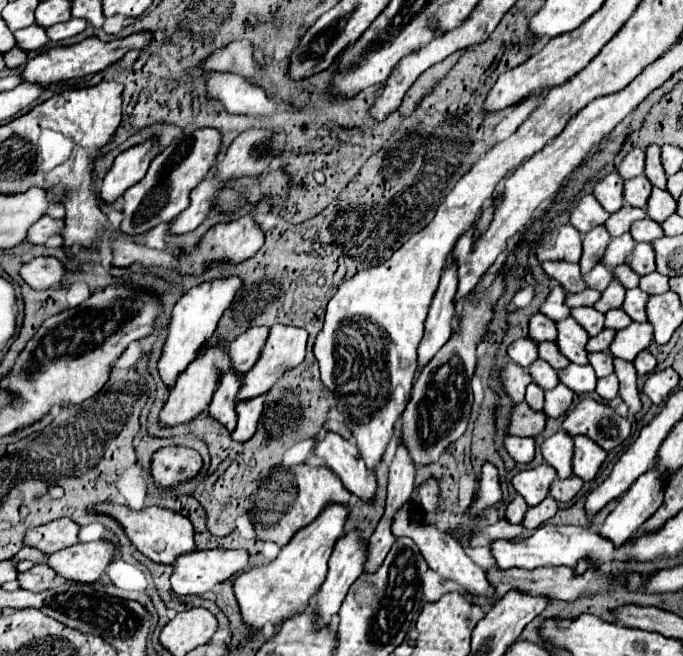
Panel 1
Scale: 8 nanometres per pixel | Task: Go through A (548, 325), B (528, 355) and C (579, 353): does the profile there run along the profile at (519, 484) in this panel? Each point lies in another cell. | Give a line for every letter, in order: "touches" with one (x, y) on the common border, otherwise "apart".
A: apart
B: apart
C: apart

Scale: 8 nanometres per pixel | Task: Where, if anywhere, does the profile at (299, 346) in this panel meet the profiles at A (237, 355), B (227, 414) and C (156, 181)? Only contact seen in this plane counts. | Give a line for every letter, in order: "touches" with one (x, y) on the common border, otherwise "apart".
A: touches (260, 352)
B: touches (239, 387)
C: apart

